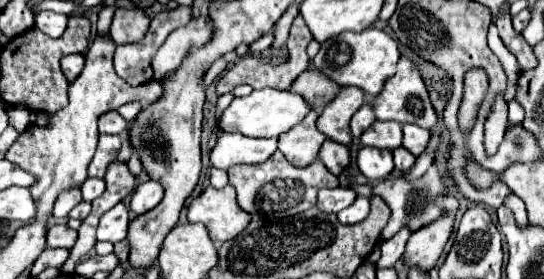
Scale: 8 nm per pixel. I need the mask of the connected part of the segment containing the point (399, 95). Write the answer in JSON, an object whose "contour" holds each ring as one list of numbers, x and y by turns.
{"contour":[[405,55,399,59,395,77,391,77,391,81,387,81,387,85,383,87,383,93,379,93,379,97,373,97,369,101,369,105,373,105,375,115,381,121,413,123,413,125,419,125,425,129,433,129,437,125,437,113,431,105,431,99,429,99,429,93,427,93,423,79,421,79,421,73,415,67,415,63]]}

